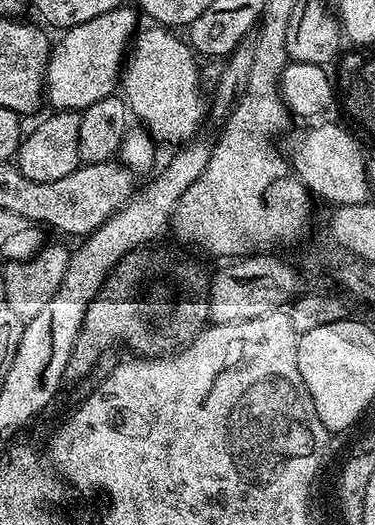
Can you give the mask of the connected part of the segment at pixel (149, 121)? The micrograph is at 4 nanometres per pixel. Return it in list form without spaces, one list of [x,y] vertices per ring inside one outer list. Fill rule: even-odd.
[[[157,24],[149,28],[139,29],[129,47],[120,75],[120,90],[131,115],[143,122],[139,123],[155,143],[171,142],[171,147],[178,148],[199,137],[198,129],[206,114],[208,118],[208,102],[206,106],[198,87],[195,51],[183,39],[182,43],[173,29]]]

